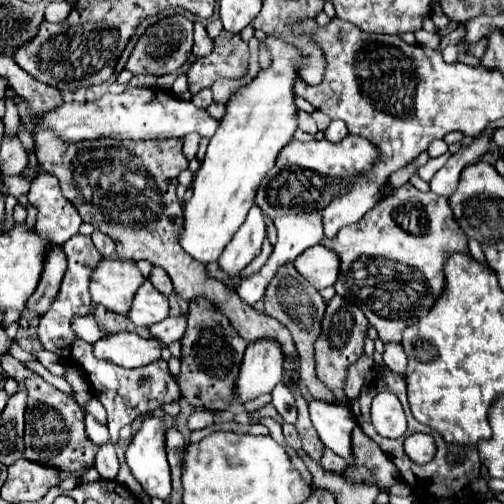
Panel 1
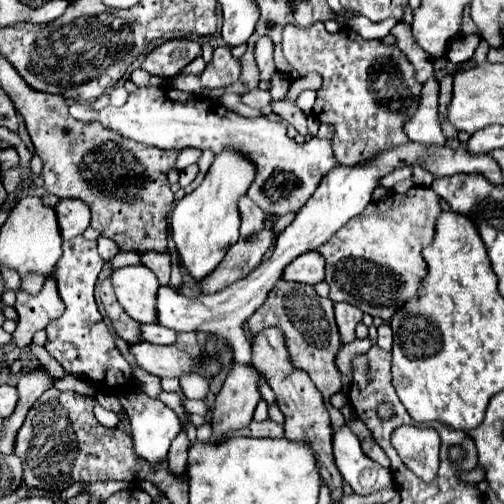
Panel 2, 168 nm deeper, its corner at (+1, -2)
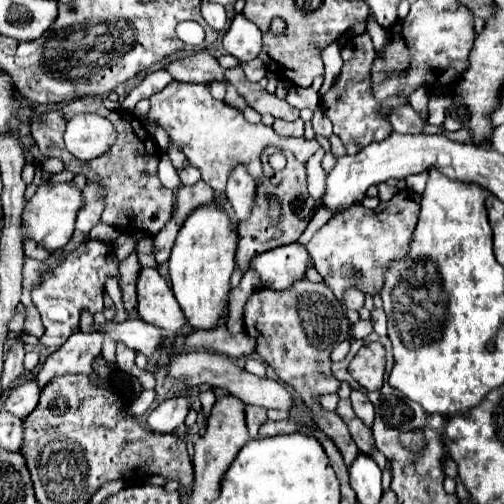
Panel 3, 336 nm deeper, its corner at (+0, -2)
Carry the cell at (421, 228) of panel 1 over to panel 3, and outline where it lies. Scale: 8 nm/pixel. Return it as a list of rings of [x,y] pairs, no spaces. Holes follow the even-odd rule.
[[[400,190],[392,200],[380,202],[376,210],[368,210],[362,204],[354,204],[346,212],[332,216],[306,246],[314,268],[324,278],[324,282],[334,290],[342,304],[342,292],[348,286],[356,286],[362,292],[380,292],[382,278],[392,258],[402,258],[414,236],[418,222],[422,196],[412,190]]]

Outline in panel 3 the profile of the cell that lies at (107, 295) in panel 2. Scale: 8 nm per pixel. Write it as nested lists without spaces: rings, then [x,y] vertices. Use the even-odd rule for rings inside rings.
[[[136,250],[120,262],[120,290],[124,296],[124,308],[126,312],[134,314],[136,312],[136,282],[138,282],[138,272],[142,270],[138,262]]]

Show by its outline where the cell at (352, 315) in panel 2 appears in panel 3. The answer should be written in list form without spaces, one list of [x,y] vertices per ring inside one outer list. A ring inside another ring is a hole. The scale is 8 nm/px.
[[[348,288],[344,294],[344,304],[350,310],[360,310],[364,306],[364,292],[358,292],[358,288]]]

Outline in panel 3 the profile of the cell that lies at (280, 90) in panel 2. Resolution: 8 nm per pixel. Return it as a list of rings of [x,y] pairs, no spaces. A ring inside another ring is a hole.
[[[292,86],[286,100],[288,100],[294,108],[298,108],[298,110],[304,110],[304,108],[316,110],[316,108],[318,108],[318,92],[314,92],[312,88]]]

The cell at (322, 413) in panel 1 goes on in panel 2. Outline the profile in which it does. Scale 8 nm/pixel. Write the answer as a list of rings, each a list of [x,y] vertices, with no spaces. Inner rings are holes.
[[[347,424],[333,428],[333,456],[341,476],[351,484],[355,494],[371,494],[393,484],[391,472],[363,454],[357,436]]]

